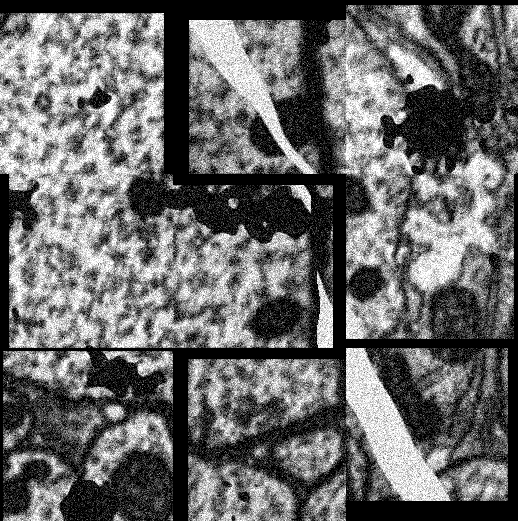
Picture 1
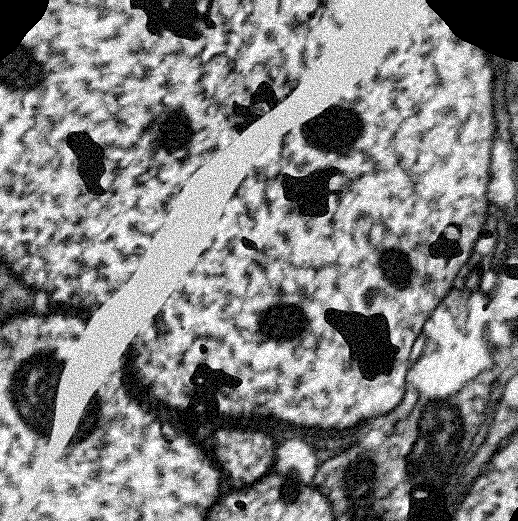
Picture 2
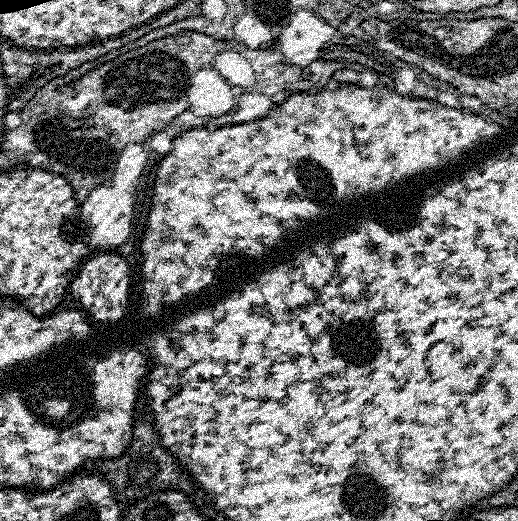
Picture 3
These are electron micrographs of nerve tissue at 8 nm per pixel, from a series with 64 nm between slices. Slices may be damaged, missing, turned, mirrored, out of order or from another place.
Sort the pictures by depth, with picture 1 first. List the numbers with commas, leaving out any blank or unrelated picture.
1, 2, 3

